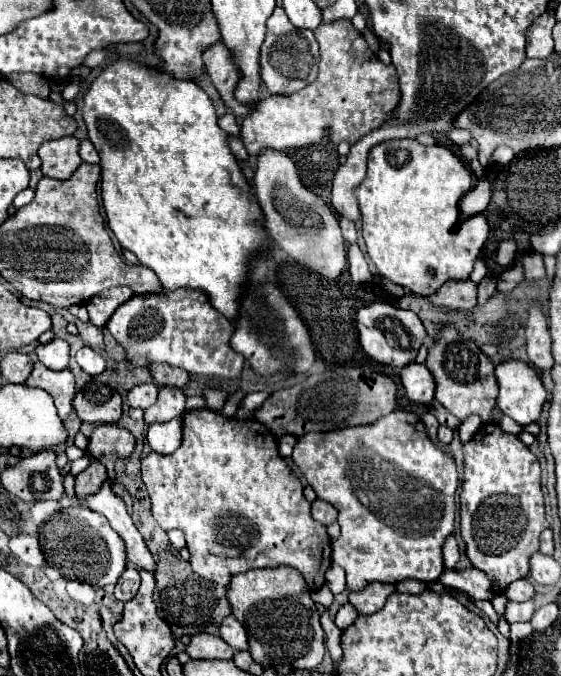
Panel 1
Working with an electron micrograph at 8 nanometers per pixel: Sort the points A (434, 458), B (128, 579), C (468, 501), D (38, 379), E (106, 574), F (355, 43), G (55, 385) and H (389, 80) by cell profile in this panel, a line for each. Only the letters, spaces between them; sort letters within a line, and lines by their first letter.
A
B
C
D G
E
F H

